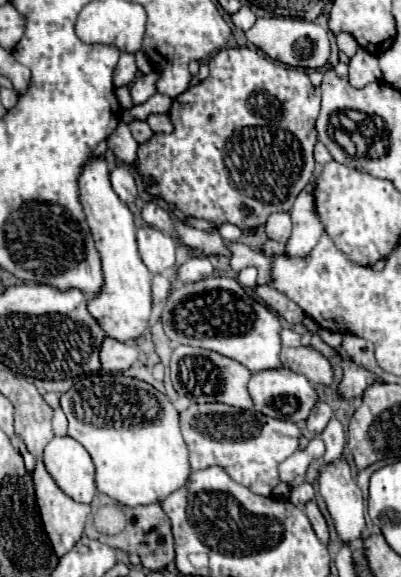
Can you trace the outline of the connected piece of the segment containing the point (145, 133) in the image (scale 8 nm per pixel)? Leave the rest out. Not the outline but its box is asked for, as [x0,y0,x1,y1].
[128,119,152,143]

